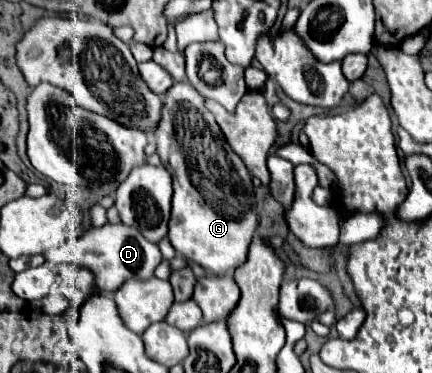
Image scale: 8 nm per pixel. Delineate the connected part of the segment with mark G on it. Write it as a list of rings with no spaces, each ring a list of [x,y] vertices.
[[[173,84],[169,92],[163,96],[161,120],[153,130],[157,142],[157,154],[161,164],[173,176],[173,208],[169,220],[169,240],[177,254],[187,260],[193,260],[203,266],[207,274],[223,276],[231,274],[237,266],[241,266],[247,258],[247,248],[251,244],[253,232],[257,228],[257,208],[255,208],[255,192],[251,174],[247,172],[241,158],[229,148],[219,130],[213,114],[203,106],[203,96],[193,92],[191,84]]]

